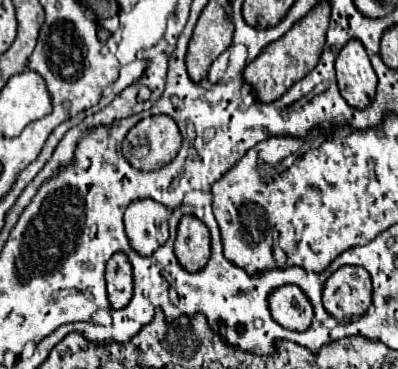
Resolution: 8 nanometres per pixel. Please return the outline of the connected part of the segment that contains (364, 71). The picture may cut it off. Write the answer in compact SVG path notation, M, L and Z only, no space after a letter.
M349 40L335 60L335 72L337 72L337 84L341 90L341 96L355 108L369 106L375 98L375 70L369 62L367 50L359 40Z

